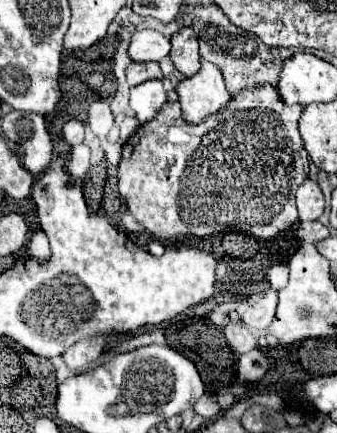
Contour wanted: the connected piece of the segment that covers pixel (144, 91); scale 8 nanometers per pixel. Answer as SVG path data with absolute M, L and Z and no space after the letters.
M145 81L131 89L131 109L135 111L135 117L141 125L149 123L149 119L157 115L165 101L167 93L161 81Z

